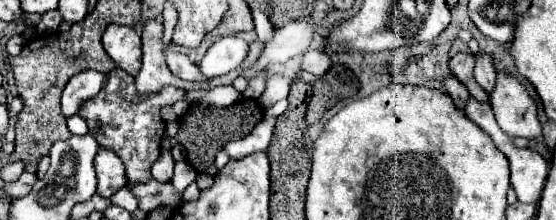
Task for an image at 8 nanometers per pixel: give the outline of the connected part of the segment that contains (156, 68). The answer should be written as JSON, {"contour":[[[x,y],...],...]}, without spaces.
{"contour":[[[150,19],[144,25],[144,33],[142,33],[142,45],[144,45],[142,71],[136,77],[138,97],[152,95],[152,93],[156,93],[156,91],[160,91],[162,87],[168,87],[168,85],[176,85],[176,87],[182,87],[182,89],[198,87],[198,85],[190,85],[190,83],[186,83],[182,79],[176,79],[168,71],[168,67],[164,63],[162,41],[160,41],[162,31],[164,31],[164,27],[156,19]]]}

